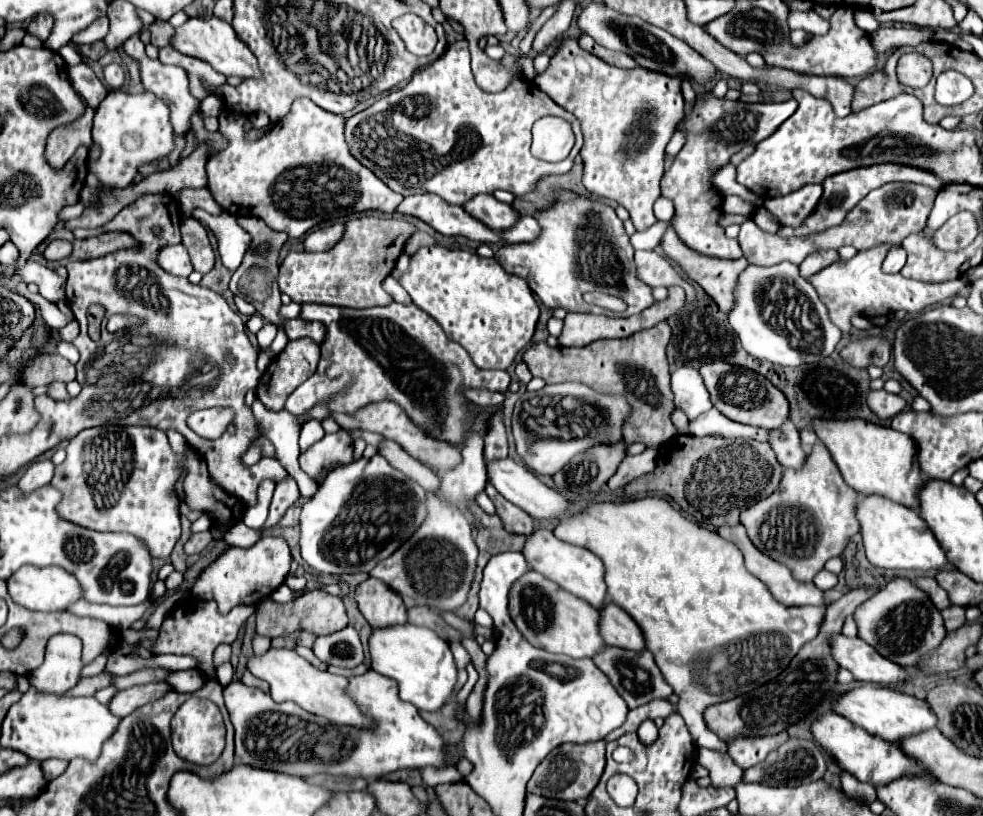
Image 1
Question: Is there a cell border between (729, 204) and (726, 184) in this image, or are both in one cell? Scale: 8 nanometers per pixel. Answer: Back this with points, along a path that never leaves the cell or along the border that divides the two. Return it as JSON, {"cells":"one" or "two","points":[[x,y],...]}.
{"cells":"two","points":[[728,196],[739,196],[741,197],[741,199],[744,199],[746,202],[749,202],[751,205],[757,207]]}

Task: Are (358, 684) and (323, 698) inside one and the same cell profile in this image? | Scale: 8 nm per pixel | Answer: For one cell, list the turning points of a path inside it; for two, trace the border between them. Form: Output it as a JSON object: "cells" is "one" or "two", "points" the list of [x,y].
{"cells":"two","points":[[363,712],[356,706],[355,702],[352,702],[351,698],[348,698],[347,694],[344,694],[344,688],[348,685],[347,678]]}

